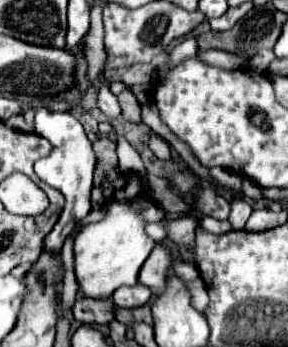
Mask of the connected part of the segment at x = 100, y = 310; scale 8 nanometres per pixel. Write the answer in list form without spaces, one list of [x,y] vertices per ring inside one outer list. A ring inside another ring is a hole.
[[[76,298],[72,306],[74,320],[80,324],[108,324],[114,320],[112,300],[94,300],[94,298]]]

